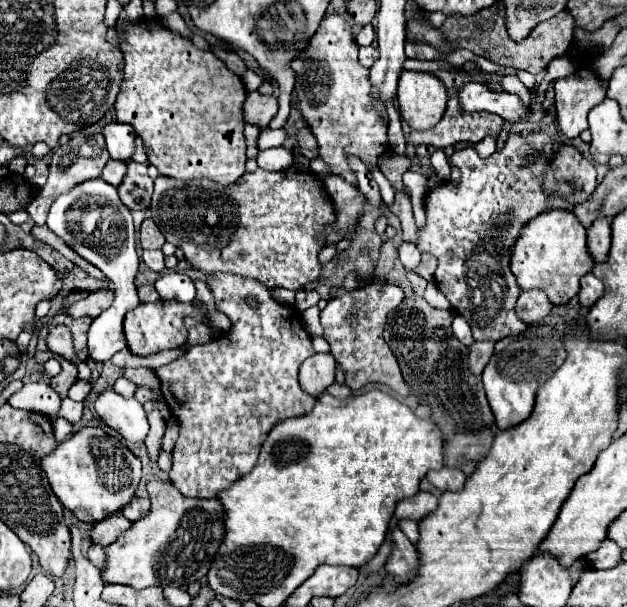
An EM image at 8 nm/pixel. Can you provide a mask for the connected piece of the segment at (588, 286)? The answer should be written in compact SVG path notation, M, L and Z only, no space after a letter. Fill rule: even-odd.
M585 275L581 279L581 291L577 295L583 309L589 309L601 295L603 295L603 283L595 275Z

